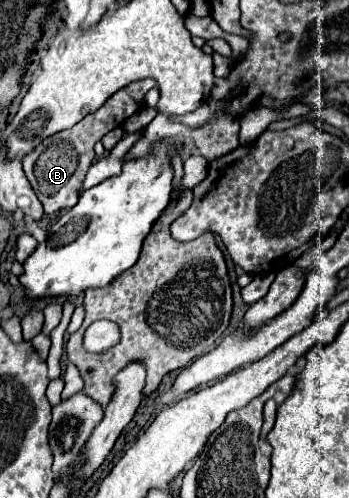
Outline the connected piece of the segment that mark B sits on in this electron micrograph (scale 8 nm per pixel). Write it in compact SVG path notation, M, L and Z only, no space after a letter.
M142 79L126 85L124 89L116 91L98 111L86 115L80 123L76 123L72 129L60 131L48 141L40 143L32 153L26 153L22 159L24 173L38 195L40 203L44 205L44 213L56 213L56 211L66 211L72 209L78 201L78 189L86 177L88 167L94 161L94 143L102 139L108 131L120 127L128 117L132 117L136 111L144 107L144 95L148 89L156 87L156 81L152 79Z

